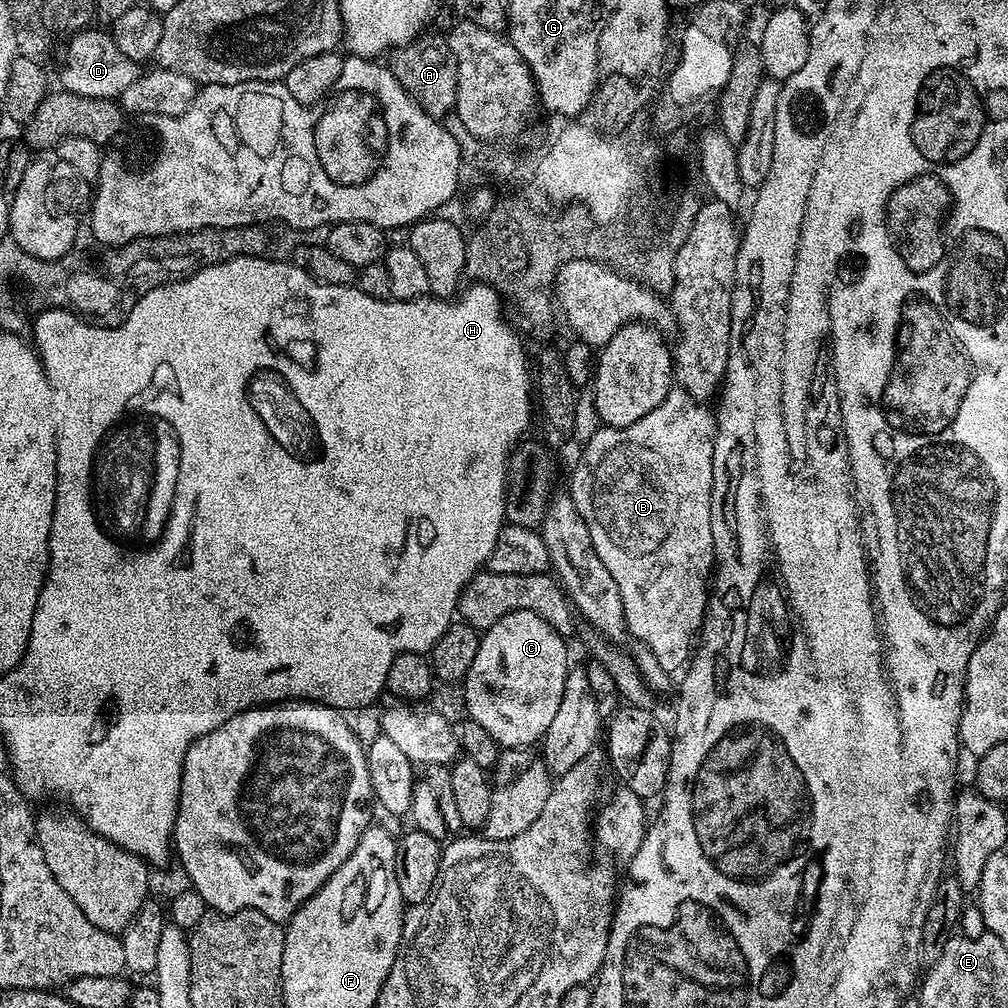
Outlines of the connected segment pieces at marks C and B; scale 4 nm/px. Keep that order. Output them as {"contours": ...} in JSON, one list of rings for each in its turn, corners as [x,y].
{"contours":[[[[530,610],[506,614],[481,635],[474,666],[470,666],[468,675],[462,681],[464,707],[467,715],[478,722],[482,730],[490,733],[490,738],[500,743],[501,748],[527,748],[535,745],[535,740],[536,743],[543,741],[550,722],[554,722],[554,714],[558,714],[568,677],[570,661],[564,644],[567,644],[565,637],[558,635],[550,622]]],[[[669,387],[666,398],[646,418],[638,418],[625,428],[610,428],[600,426],[600,429],[589,438],[580,452],[580,461],[572,472],[572,485],[570,491],[574,498],[574,506],[578,506],[578,514],[586,518],[586,526],[590,530],[590,542],[594,542],[594,550],[598,550],[598,558],[610,575],[618,582],[618,590],[622,594],[622,606],[626,614],[626,626],[629,637],[649,648],[658,658],[660,665],[669,674],[676,674],[689,663],[694,652],[694,641],[698,633],[704,627],[704,614],[708,610],[708,597],[710,595],[710,573],[712,568],[712,556],[714,560],[714,549],[717,547],[717,537],[710,530],[710,506],[712,505],[712,487],[714,486],[714,442],[716,441],[716,417],[713,409],[704,402],[698,402],[690,393],[682,387]]]]}

